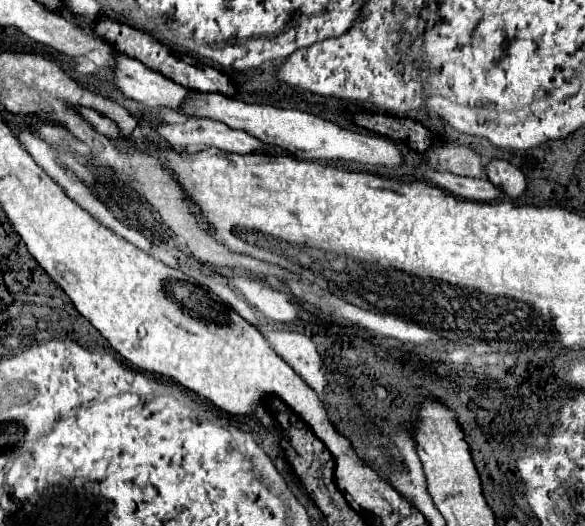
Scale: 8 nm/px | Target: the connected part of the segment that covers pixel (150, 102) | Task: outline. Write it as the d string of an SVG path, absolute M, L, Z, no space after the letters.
M120 55L116 71L112 71L112 81L120 93L154 111L176 109L190 91L128 55Z

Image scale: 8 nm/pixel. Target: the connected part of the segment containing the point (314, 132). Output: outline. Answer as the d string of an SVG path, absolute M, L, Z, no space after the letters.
M198 93L196 111L186 117L210 117L226 123L232 129L248 131L256 135L262 143L272 143L272 147L280 147L280 151L290 153L296 159L304 161L328 161L328 159L350 159L362 161L370 165L386 165L398 167L402 163L402 153L394 147L394 143L380 135L360 135L350 129L342 129L326 119L320 119L312 113L304 113L298 109L278 109L272 105L250 105L236 97L226 97L220 93Z

